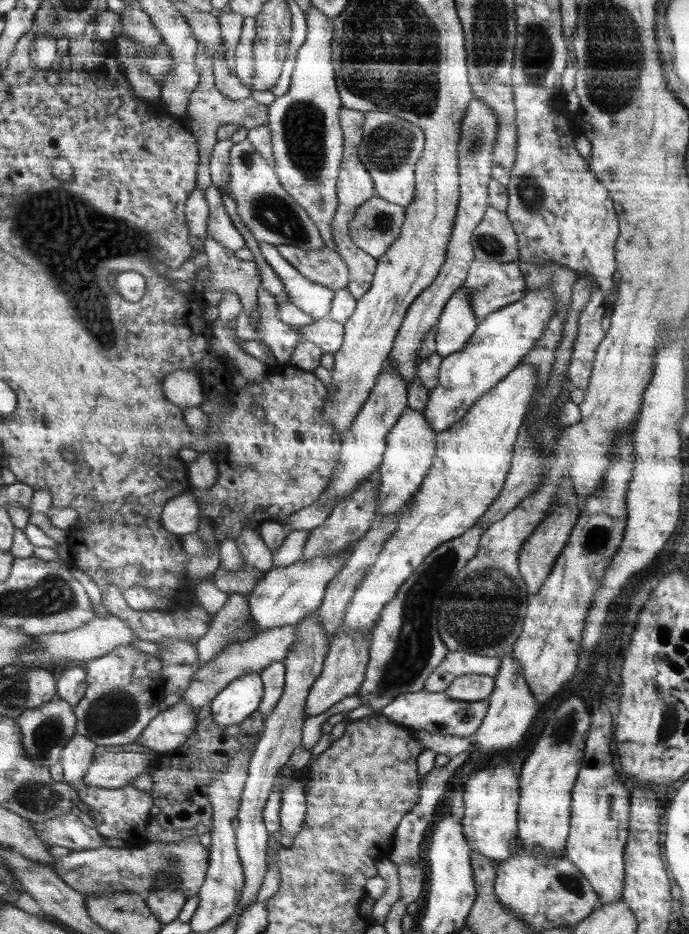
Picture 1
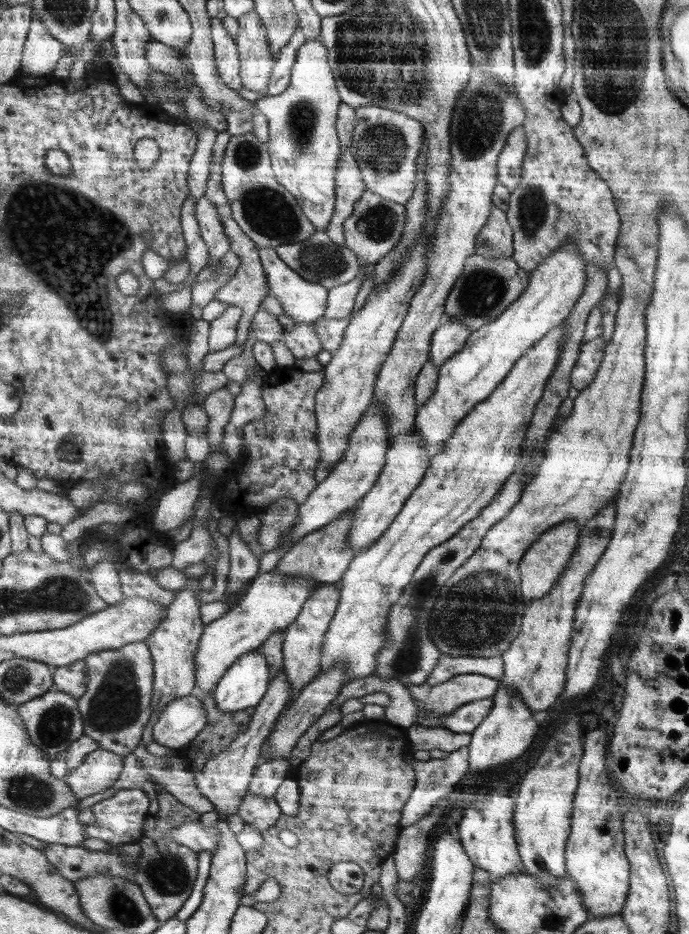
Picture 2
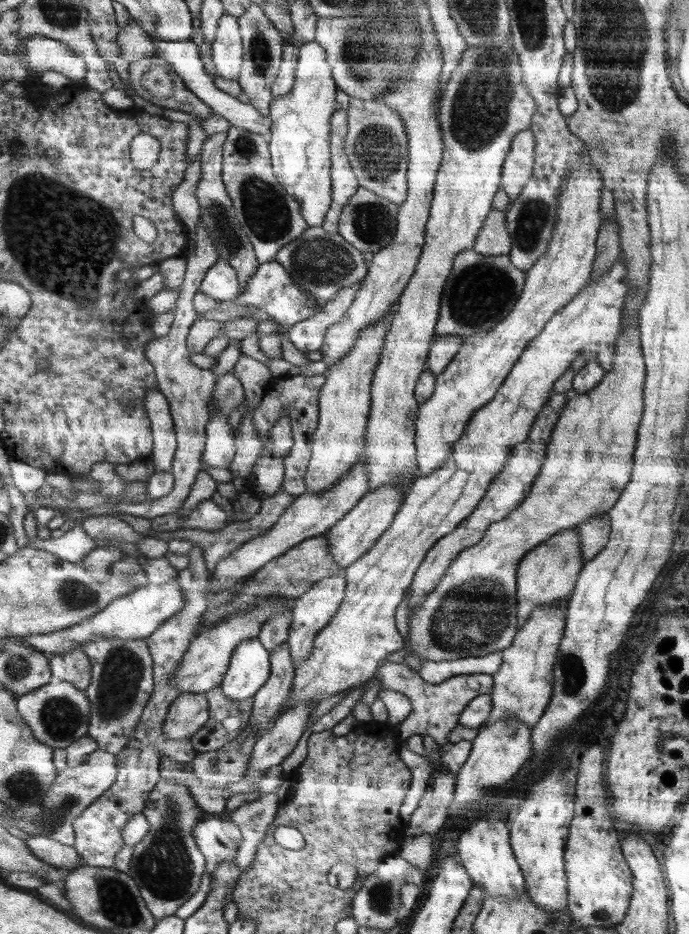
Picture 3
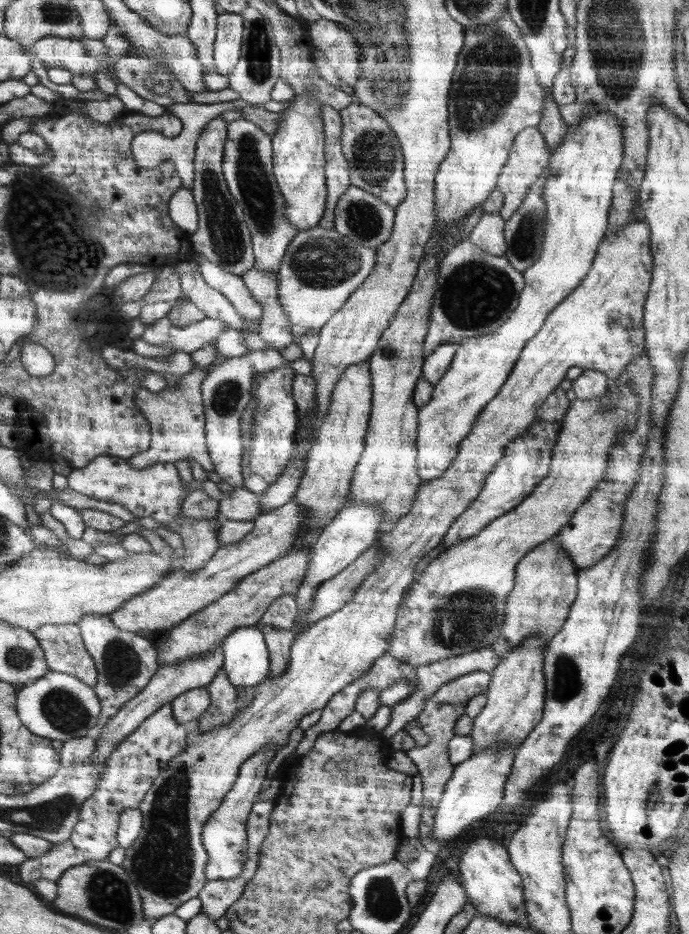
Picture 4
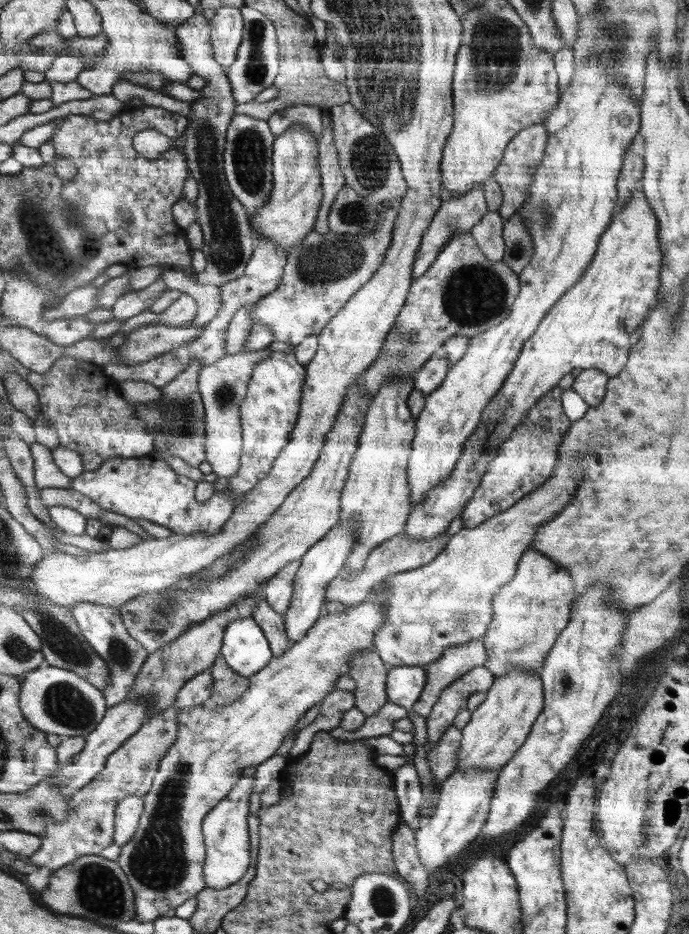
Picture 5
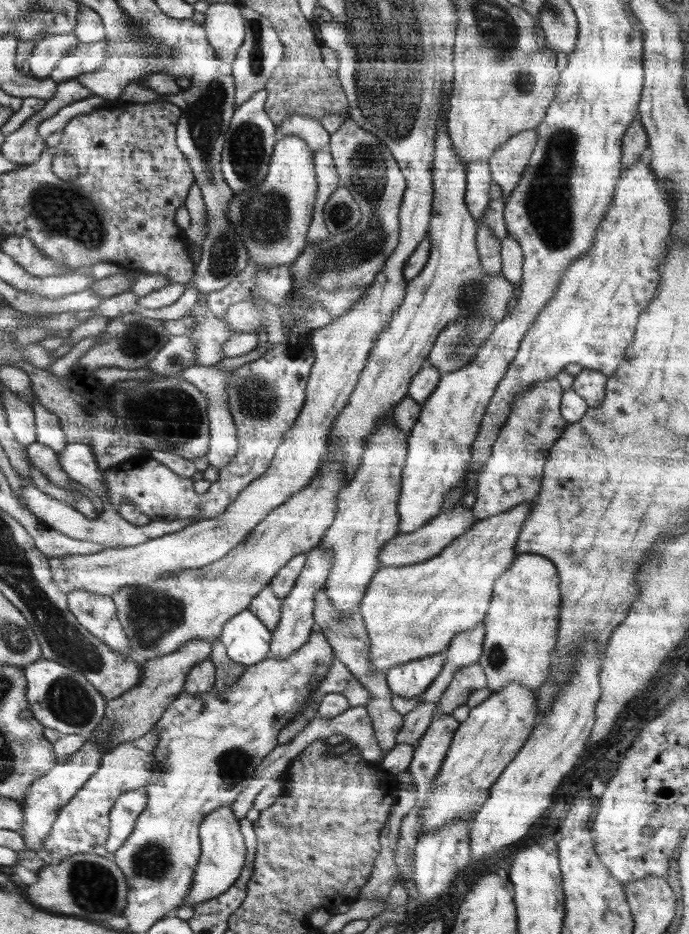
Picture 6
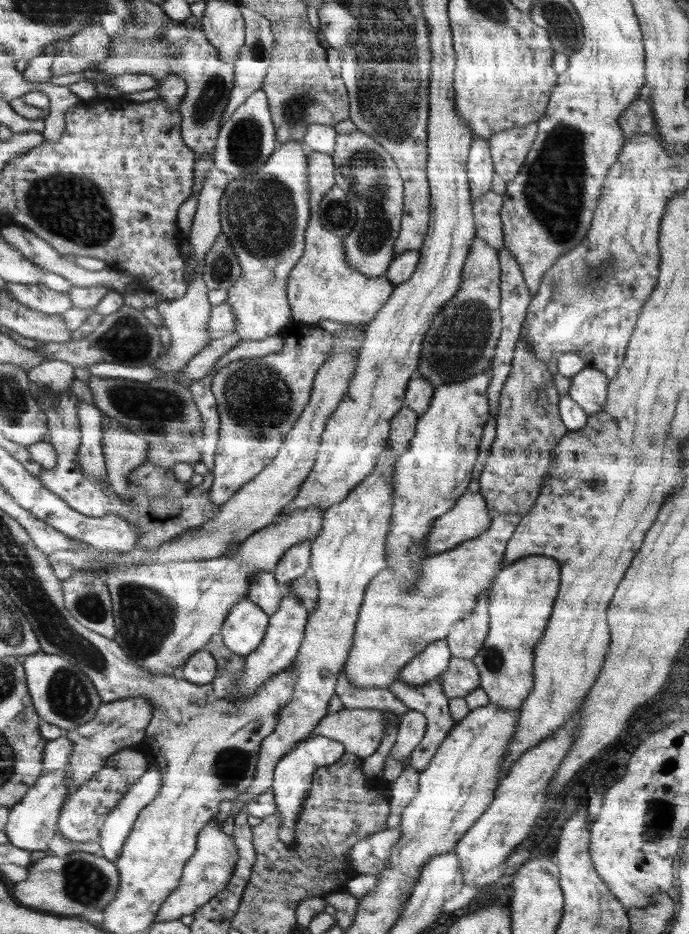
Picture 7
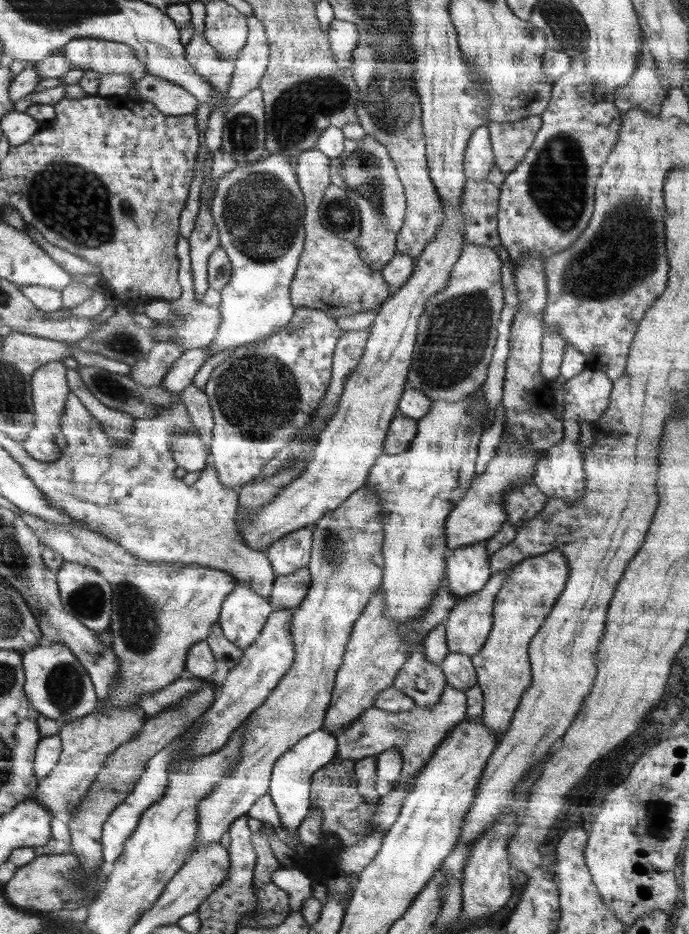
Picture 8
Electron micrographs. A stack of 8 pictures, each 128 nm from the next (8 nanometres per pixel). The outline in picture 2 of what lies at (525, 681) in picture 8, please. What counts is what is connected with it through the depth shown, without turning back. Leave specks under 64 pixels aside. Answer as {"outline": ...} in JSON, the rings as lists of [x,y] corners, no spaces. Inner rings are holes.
{"outline":[[[569,520],[555,524],[545,533],[542,533],[538,540],[534,541],[524,553],[518,565],[518,570],[521,578],[521,593],[525,600],[526,608],[531,600],[544,596],[556,584],[570,555],[573,555],[574,549],[578,546],[578,537],[581,531],[580,523],[575,520]]]}

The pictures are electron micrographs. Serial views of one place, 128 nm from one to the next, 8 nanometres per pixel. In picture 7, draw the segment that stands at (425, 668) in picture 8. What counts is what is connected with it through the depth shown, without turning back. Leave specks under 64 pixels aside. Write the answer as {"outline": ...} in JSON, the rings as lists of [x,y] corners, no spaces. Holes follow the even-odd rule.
{"outline":[[[438,678],[432,679],[432,681],[426,682],[426,685],[413,687],[412,685],[406,685],[396,680],[388,686],[389,692],[396,695],[396,699],[406,705],[410,711],[420,712],[427,720],[427,729],[424,733],[423,739],[419,742],[416,749],[410,754],[409,764],[411,764],[416,770],[422,771],[434,758],[434,754],[442,745],[442,741],[448,736],[448,733],[452,730],[456,724],[450,718],[449,700],[444,696],[444,688]]]}

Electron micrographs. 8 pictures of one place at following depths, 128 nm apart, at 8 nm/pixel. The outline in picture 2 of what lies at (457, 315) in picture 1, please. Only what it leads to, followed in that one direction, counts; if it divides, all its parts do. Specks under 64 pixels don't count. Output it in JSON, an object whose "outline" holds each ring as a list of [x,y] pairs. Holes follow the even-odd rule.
{"outline":[[[450,319],[443,320],[433,334],[429,350],[429,358],[436,365],[444,364],[460,350],[464,349],[471,330],[460,321]]]}

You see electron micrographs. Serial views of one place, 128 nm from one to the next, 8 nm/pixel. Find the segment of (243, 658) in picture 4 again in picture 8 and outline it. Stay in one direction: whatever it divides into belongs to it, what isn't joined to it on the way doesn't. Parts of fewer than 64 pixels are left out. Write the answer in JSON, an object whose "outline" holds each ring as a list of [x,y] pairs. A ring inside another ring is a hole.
{"outline":[[[235,581],[234,590],[222,603],[218,623],[222,634],[241,649],[247,649],[260,636],[273,606],[258,596],[251,586]]]}

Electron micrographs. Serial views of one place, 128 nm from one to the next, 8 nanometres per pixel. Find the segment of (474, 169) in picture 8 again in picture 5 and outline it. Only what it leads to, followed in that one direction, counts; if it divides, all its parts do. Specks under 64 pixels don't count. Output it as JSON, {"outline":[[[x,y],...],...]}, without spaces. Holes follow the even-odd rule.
{"outline":[[[477,184],[471,188],[466,195],[458,196],[458,199],[445,200],[442,202],[439,211],[436,212],[430,227],[424,232],[424,237],[421,240],[417,250],[417,255],[414,260],[414,269],[412,269],[413,280],[424,275],[437,257],[441,250],[446,246],[446,243],[452,239],[452,235],[456,231],[464,231],[470,233],[470,230],[478,225],[478,222],[489,212],[488,204],[485,200],[482,184]]]}

